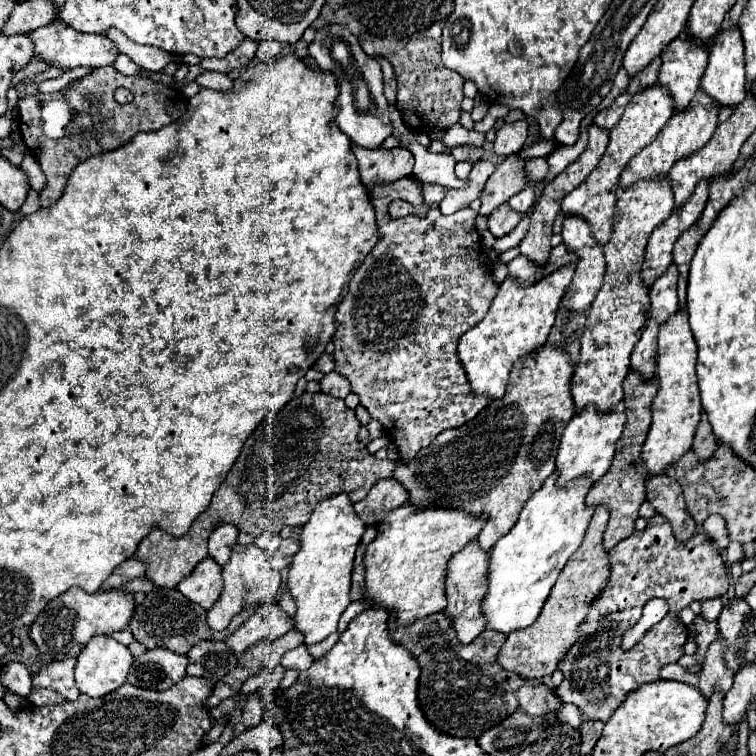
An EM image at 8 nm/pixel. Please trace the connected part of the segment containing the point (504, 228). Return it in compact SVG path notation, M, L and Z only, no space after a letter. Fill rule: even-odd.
M502 204L498 206L490 216L488 216L488 230L496 236L496 238L502 238L506 236L508 232L512 232L518 222L522 220L522 214L518 214L516 210L512 210L508 204Z

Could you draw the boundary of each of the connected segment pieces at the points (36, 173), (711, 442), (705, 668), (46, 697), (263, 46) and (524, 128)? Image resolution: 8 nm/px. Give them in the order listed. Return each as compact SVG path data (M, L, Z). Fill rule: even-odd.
M26 152L21 168L27 173L30 186L33 190L39 192L45 187L46 178L38 164L38 161L34 156L32 156L32 154L30 154L30 152Z
M702 412L702 422L700 422L698 430L696 430L692 450L696 452L698 458L708 460L716 452L716 448L718 448L718 438L712 432L712 426L710 426L710 422L706 418L706 412Z
M718 638L706 652L706 658L704 658L704 664L702 664L702 672L698 674L700 678L700 684L698 688L702 690L702 694L708 698L714 690L722 690L722 692L728 692L732 688L732 682L734 682L734 670L730 670L724 662L724 652L726 652L726 646L724 646L724 640Z
M34 688L30 694L28 694L28 700L34 704L34 706L48 706L48 704L62 704L64 698L60 698L58 692L52 692L52 690L44 690L44 688Z
M260 42L256 50L256 58L260 62L270 62L270 60L276 60L282 54L282 50L284 46L280 42Z
M512 122L512 124L504 124L498 132L496 132L496 140L494 140L494 152L498 156L510 156L516 154L524 142L528 138L528 122Z

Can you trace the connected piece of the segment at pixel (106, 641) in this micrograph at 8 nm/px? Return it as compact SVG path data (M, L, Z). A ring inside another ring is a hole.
M92 636L86 648L78 654L76 688L90 698L102 698L126 682L130 666L132 666L132 654L124 644L118 644L110 636Z

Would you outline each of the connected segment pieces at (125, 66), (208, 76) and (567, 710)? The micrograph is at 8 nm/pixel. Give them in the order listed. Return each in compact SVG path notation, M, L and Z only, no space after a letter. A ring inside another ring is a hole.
M120 54L112 66L116 68L116 72L120 72L120 74L124 74L124 76L128 76L128 74L138 74L138 72L140 72L140 66L138 66L138 64L132 64L132 60L128 60L128 56L124 56L124 54Z
M202 72L196 78L196 82L202 88L212 88L212 90L222 90L222 92L232 90L232 84L234 84L226 74L220 74L220 72Z
M564 704L564 706L558 710L556 718L560 718L560 720L566 722L566 724L570 724L572 728L578 728L578 726L582 724L582 720L580 720L580 710L578 710L576 706L572 706L572 704Z

